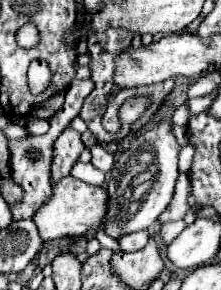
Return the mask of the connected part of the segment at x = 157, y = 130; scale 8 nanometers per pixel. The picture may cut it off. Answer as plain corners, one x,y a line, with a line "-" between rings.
159,119
155,127
141,131
117,153
111,179
107,181
109,211
105,219
105,233
109,237
117,239
121,233
147,229
165,211
179,177
179,151
181,147
173,135
173,121

